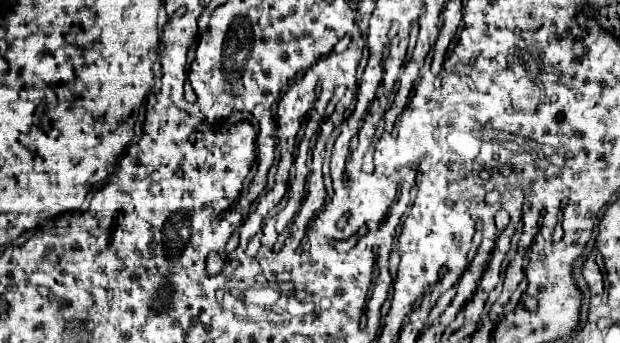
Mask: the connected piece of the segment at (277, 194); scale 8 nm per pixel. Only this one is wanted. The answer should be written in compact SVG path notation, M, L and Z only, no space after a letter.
M275 180L271 189L265 189L264 194L258 200L256 211L262 215L267 214L277 206L285 196L288 188L288 180Z

